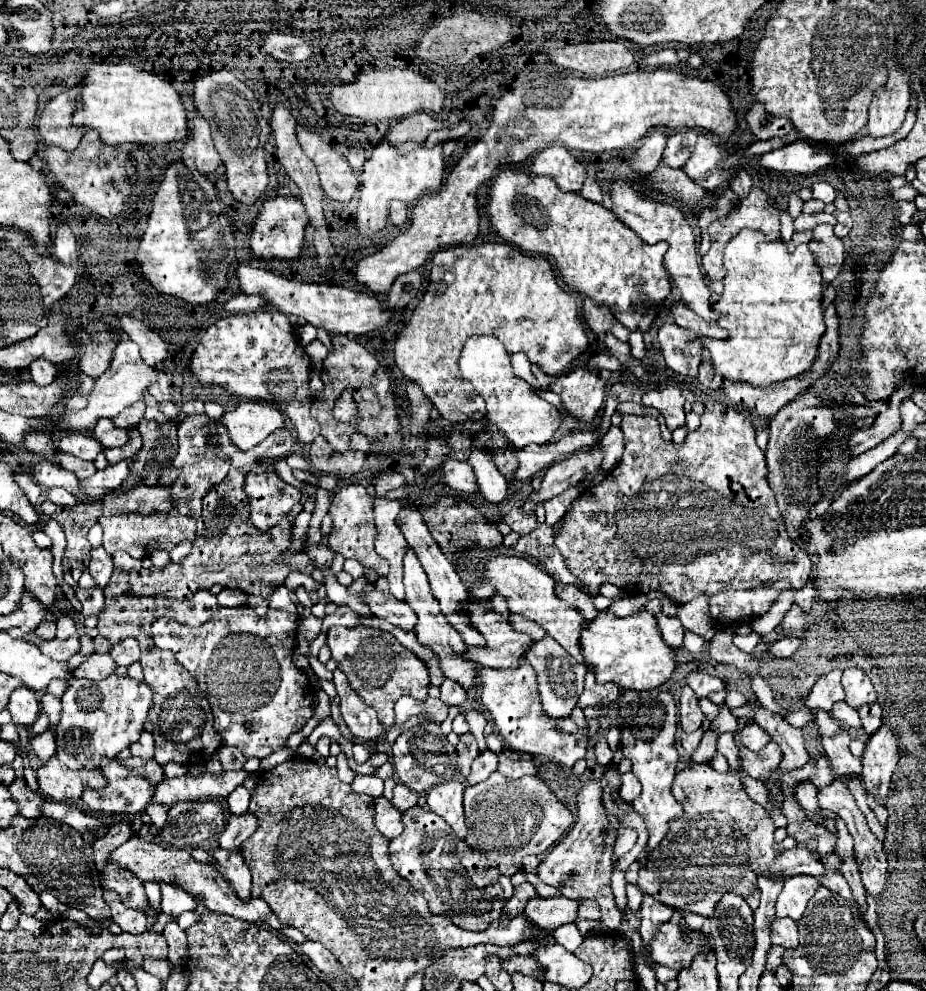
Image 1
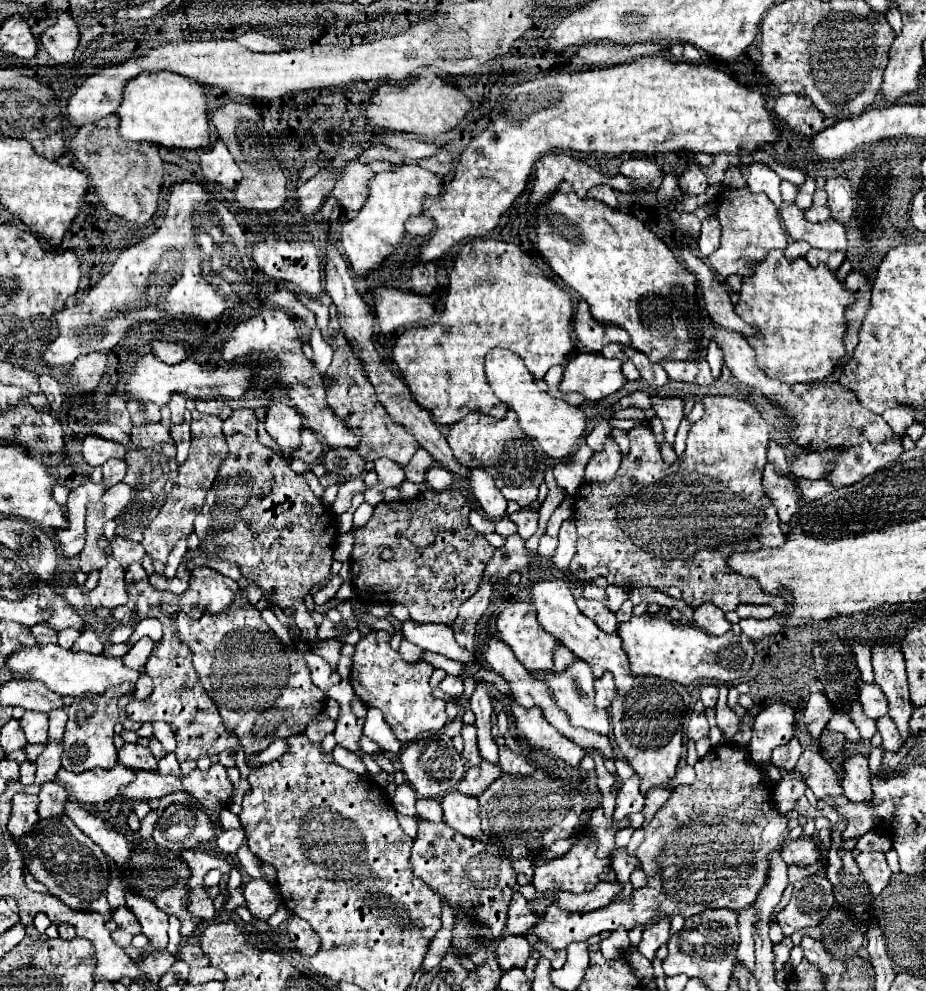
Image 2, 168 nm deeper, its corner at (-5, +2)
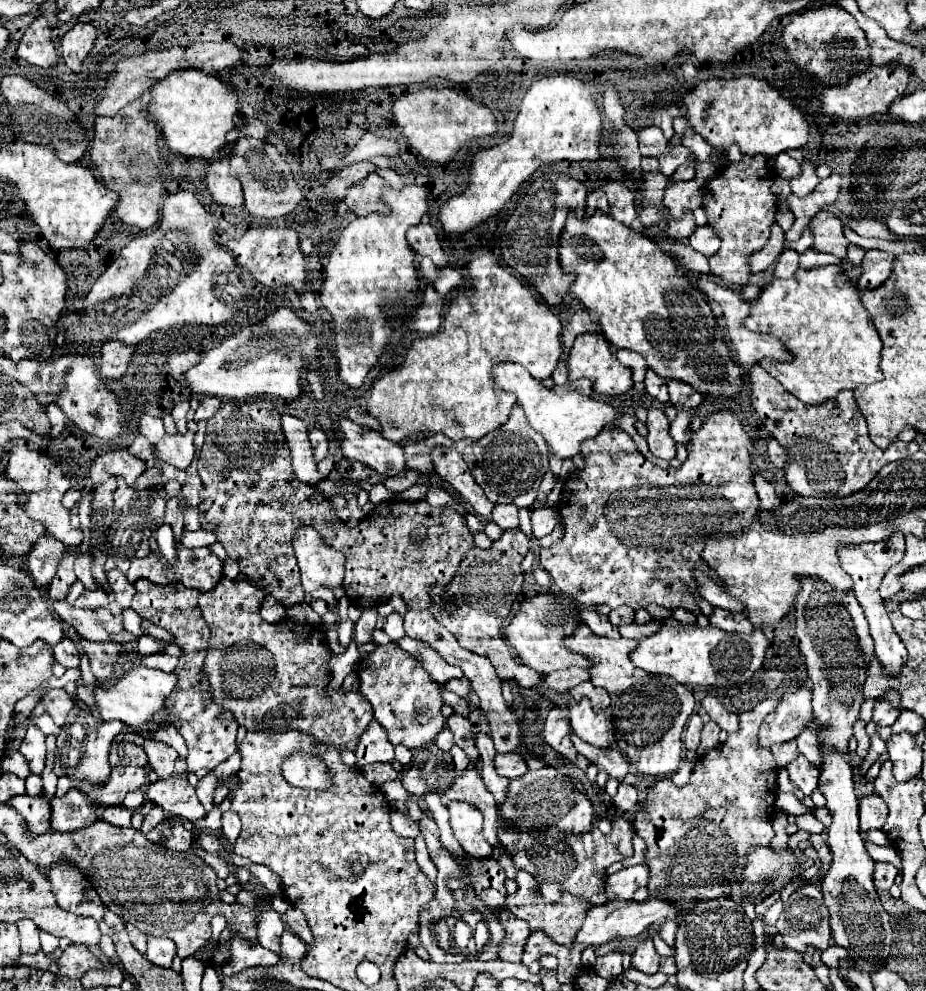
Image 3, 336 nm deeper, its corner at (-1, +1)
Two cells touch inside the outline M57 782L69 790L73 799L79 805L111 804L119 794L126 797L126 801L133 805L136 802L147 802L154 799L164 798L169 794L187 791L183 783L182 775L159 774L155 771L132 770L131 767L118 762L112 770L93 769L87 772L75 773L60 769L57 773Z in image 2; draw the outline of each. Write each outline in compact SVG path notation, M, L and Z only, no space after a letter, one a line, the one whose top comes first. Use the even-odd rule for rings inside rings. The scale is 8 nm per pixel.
M118 762L112 770L93 769L75 773L60 769L56 780L70 791L79 805L111 804L123 787L136 780L136 771Z
M137 770L136 780L131 785L123 787L120 794L133 805L136 802L147 802L164 798L169 794L187 791L182 775L159 774L155 771Z

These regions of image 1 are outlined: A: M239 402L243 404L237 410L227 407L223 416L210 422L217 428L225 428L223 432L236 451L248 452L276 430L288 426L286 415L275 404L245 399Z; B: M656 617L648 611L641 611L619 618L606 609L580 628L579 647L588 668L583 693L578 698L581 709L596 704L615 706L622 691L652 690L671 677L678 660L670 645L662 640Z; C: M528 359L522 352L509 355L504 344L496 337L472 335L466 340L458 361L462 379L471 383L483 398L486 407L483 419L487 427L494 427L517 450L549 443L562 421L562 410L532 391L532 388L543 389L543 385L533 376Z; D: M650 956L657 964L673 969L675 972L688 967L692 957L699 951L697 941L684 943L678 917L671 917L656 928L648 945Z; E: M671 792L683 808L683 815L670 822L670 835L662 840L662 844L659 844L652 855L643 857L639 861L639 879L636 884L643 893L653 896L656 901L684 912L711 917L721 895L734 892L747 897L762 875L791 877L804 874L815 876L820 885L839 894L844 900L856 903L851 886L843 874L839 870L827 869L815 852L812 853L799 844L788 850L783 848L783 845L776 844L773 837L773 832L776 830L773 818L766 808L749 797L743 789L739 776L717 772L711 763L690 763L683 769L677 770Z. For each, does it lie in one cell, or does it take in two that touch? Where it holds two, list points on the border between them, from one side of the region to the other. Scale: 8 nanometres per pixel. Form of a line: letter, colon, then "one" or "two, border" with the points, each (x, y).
A: one
B: two, border (588, 672), (598, 682), (610, 680), (621, 691)
C: two, border (510, 355), (510, 365), (513, 372), (532, 387)
D: one
E: one

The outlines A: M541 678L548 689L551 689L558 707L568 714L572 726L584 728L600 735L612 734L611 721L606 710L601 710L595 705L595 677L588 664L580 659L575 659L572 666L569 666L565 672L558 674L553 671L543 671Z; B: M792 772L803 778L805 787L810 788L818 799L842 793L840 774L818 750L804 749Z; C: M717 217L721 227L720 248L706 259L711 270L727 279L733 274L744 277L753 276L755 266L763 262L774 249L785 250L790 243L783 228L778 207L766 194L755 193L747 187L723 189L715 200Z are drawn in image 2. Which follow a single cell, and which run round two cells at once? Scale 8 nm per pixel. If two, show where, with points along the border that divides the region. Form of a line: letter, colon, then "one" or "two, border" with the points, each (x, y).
A: one
B: one
C: one

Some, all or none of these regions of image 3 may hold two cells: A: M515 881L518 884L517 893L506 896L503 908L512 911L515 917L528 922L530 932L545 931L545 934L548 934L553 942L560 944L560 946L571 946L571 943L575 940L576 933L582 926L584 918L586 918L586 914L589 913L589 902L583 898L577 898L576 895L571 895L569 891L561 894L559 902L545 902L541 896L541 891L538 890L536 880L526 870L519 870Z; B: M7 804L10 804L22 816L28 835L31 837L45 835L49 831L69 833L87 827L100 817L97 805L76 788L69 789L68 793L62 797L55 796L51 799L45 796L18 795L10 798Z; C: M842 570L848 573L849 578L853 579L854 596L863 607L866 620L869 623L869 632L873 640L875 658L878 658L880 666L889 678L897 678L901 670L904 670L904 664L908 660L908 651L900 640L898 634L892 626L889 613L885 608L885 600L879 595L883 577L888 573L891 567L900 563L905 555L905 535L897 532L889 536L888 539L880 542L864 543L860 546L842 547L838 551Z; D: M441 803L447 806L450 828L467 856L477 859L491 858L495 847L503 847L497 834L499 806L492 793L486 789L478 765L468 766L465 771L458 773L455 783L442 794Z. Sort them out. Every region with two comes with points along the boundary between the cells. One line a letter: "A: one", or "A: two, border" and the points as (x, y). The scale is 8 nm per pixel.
A: one
B: two, border (49, 799), (50, 815), (50, 830)
C: one
D: two, border (447, 806), (452, 800), (467, 802), (474, 806), (482, 816), (482, 835), (494, 847)

